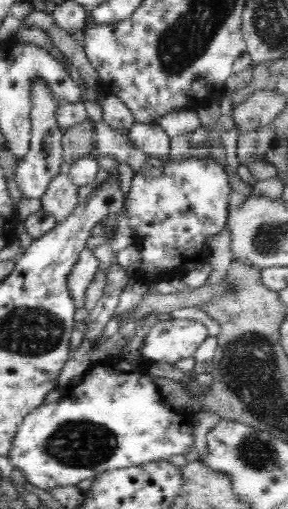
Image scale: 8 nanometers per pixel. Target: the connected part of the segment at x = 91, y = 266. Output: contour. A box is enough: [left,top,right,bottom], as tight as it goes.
[68,250,101,310]

